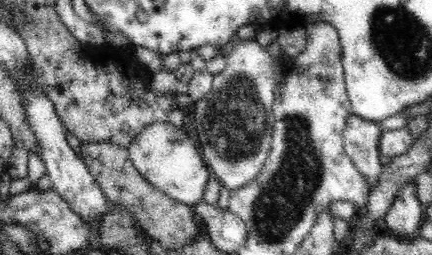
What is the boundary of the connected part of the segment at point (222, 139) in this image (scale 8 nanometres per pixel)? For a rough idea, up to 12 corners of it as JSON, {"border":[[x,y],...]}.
{"border":[[235,44],[194,102],[196,141],[231,191],[272,146],[283,59]]}

